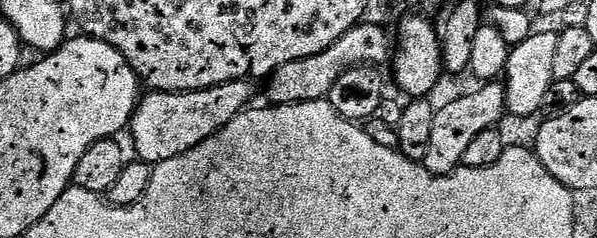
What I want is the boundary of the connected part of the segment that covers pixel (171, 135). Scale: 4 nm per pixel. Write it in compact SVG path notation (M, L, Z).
M244 80L191 93L147 92L134 110L134 117L128 126L128 133L134 136L134 149L138 152L137 160L157 167L168 159L176 159L200 147L242 116L249 106L246 104L250 101L250 85L249 80Z

